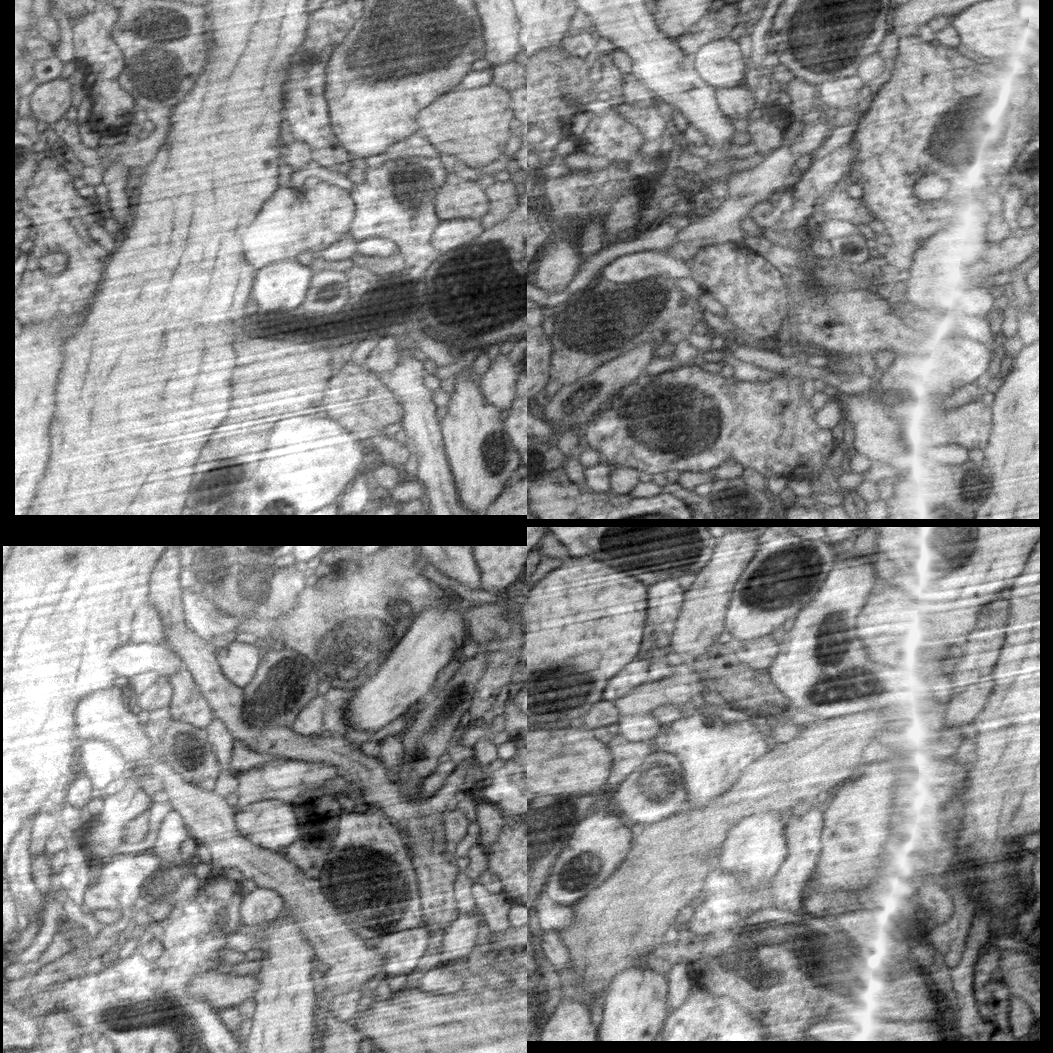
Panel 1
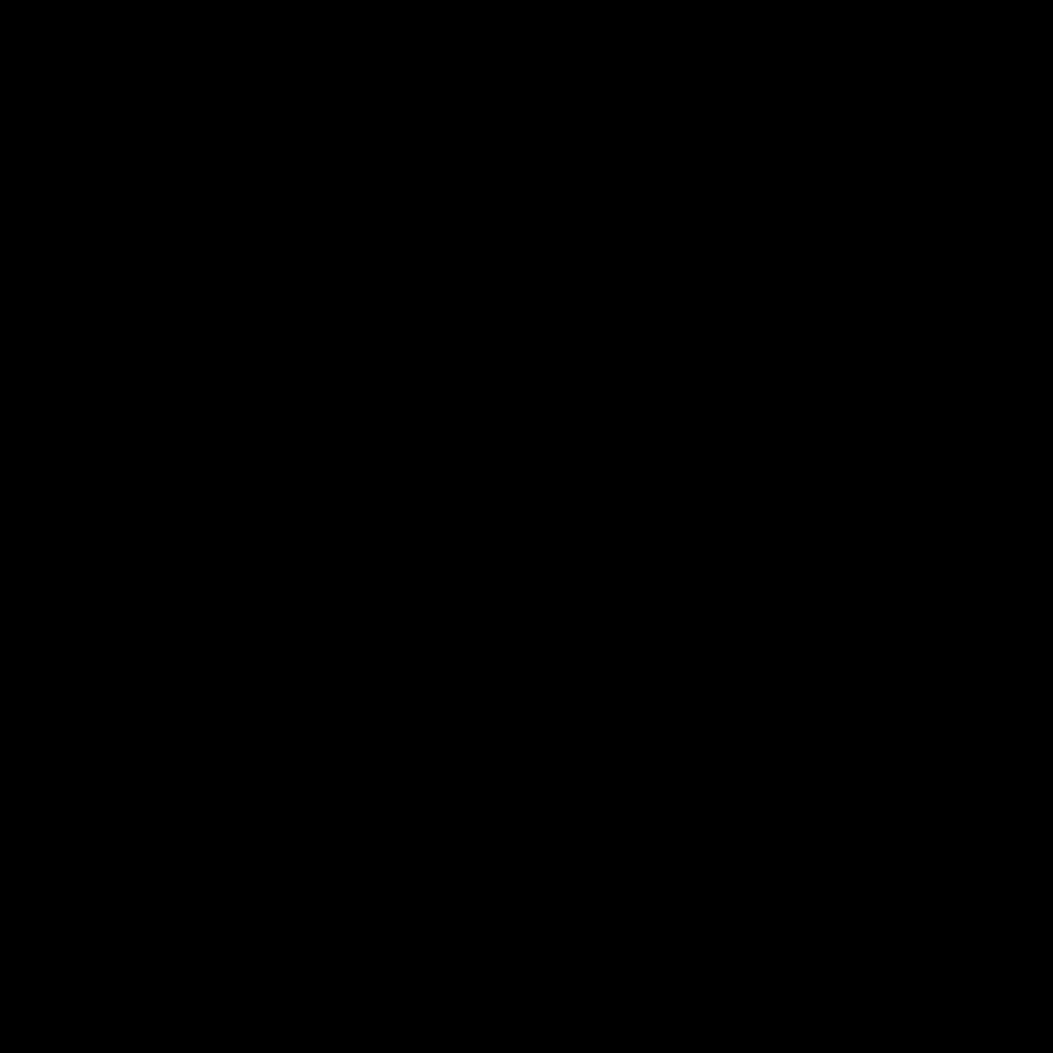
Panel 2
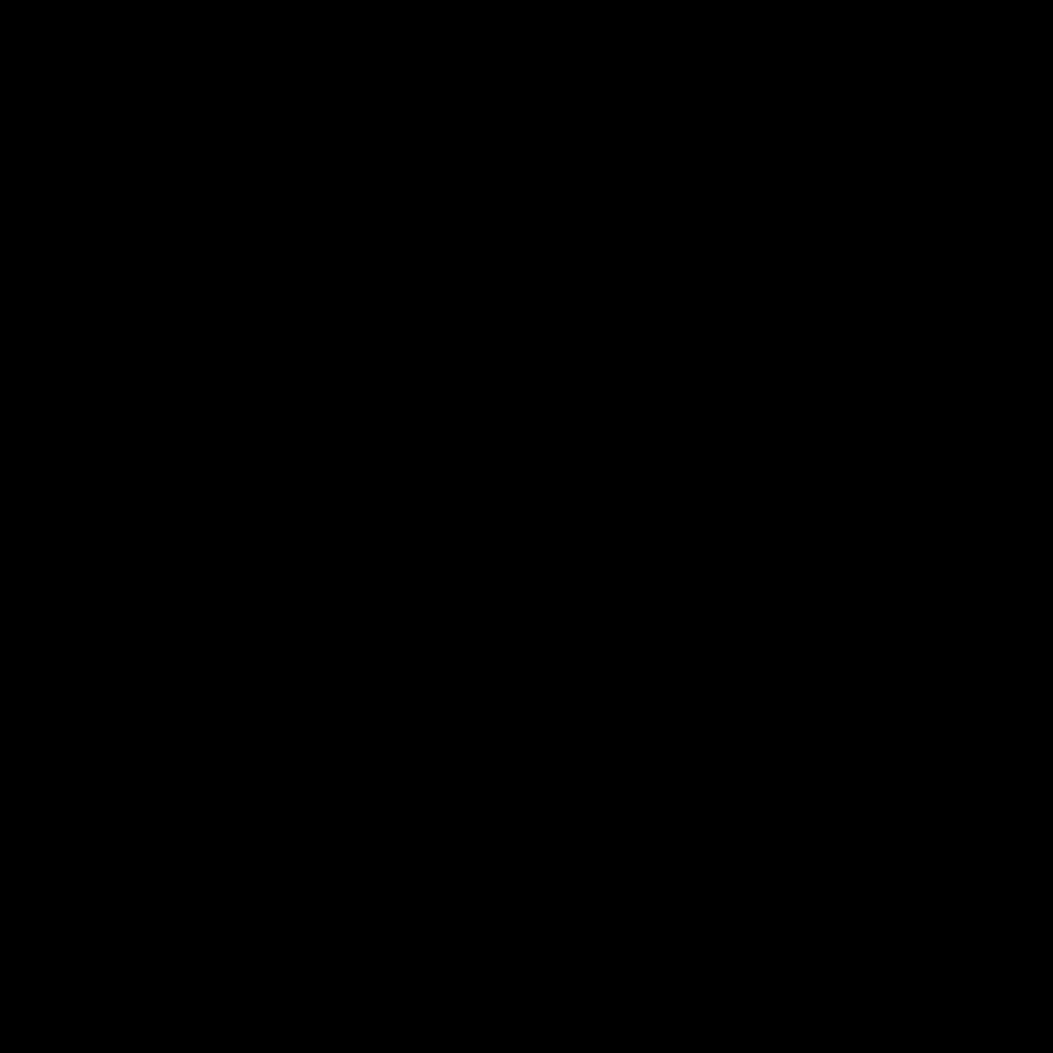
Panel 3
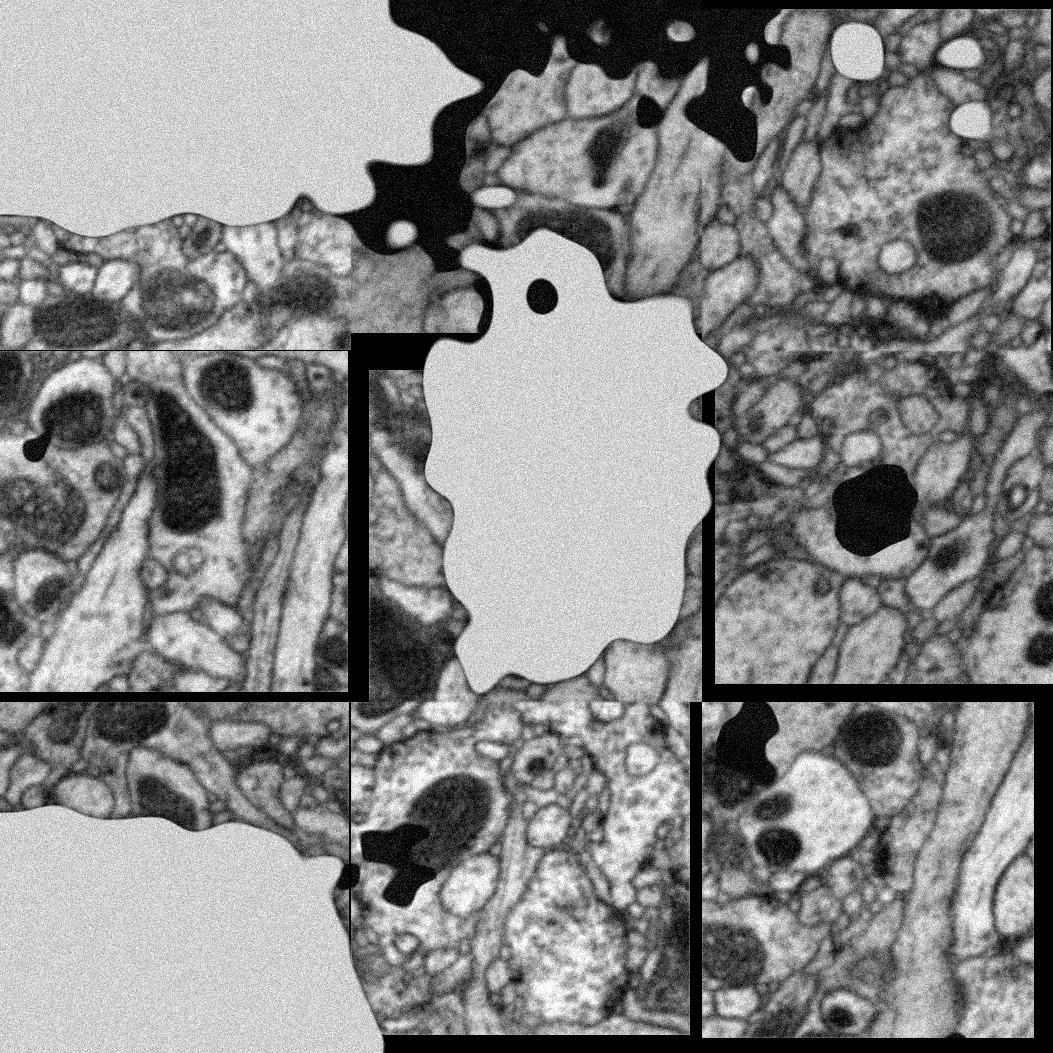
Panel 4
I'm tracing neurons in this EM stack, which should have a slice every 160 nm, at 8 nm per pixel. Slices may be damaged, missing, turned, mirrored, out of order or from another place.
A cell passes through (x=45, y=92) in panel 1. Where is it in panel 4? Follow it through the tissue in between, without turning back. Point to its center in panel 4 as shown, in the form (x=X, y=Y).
(x=549, y=825)

